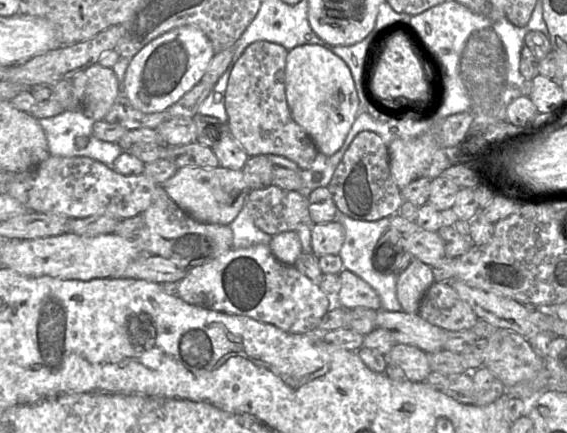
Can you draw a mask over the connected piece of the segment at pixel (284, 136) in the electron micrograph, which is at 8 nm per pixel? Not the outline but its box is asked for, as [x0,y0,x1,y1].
[224,41,319,169]

